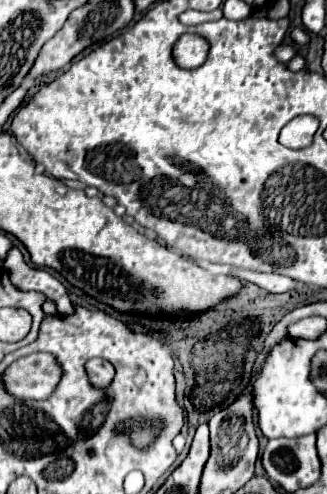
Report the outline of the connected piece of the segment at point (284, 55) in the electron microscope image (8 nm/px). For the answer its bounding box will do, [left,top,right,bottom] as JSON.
[274,44,296,64]

